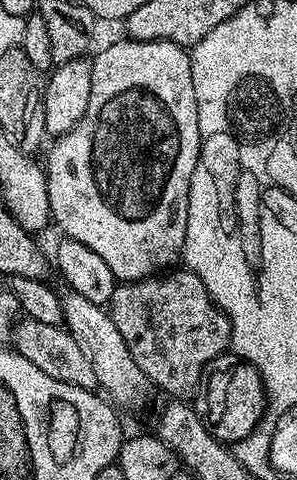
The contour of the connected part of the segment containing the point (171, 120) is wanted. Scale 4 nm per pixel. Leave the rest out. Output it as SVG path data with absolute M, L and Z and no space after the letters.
M121 37L118 43L105 47L97 56L92 56L93 84L91 85L91 101L87 101L87 113L65 135L56 140L57 143L49 151L49 164L44 164L47 185L47 197L50 201L52 222L61 226L61 235L66 239L79 241L79 245L87 245L94 253L99 253L111 273L126 283L135 283L139 279L147 279L178 262L185 249L187 233L187 209L189 208L189 186L195 173L195 165L201 152L201 134L199 133L199 113L195 105L195 85L191 77L190 52L186 48L175 45L171 41L139 41Z

